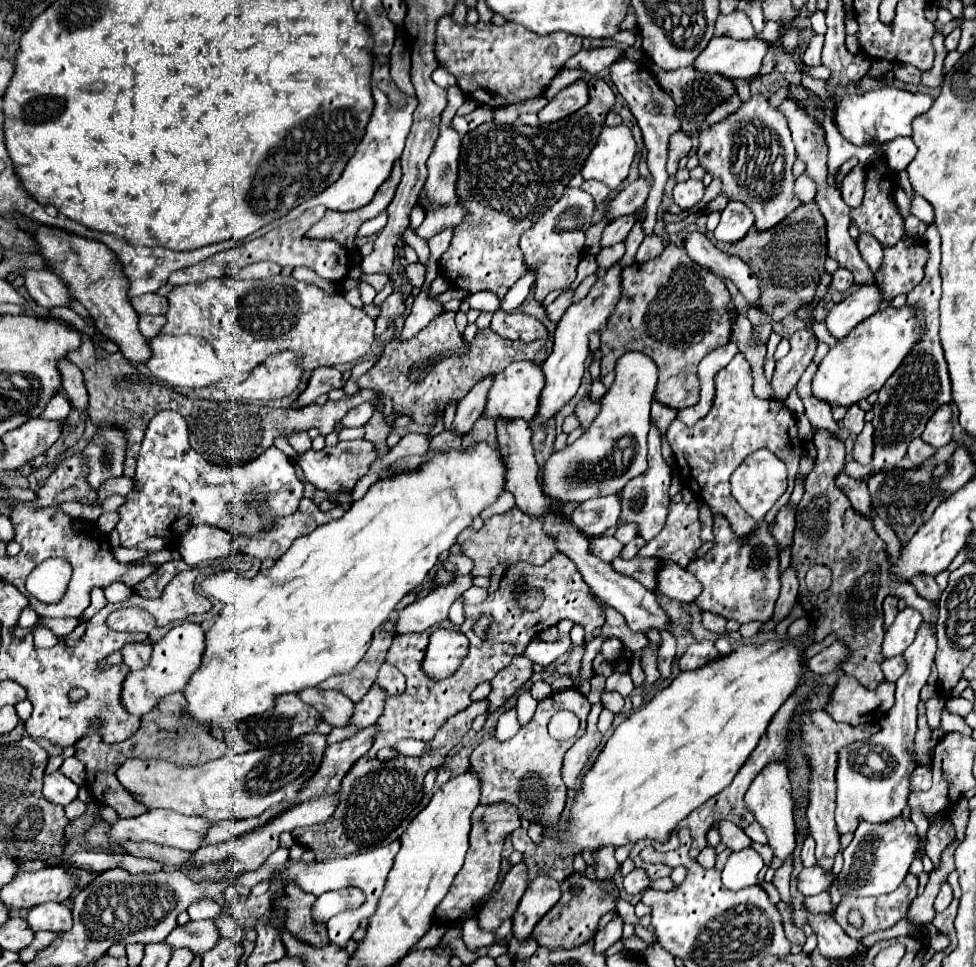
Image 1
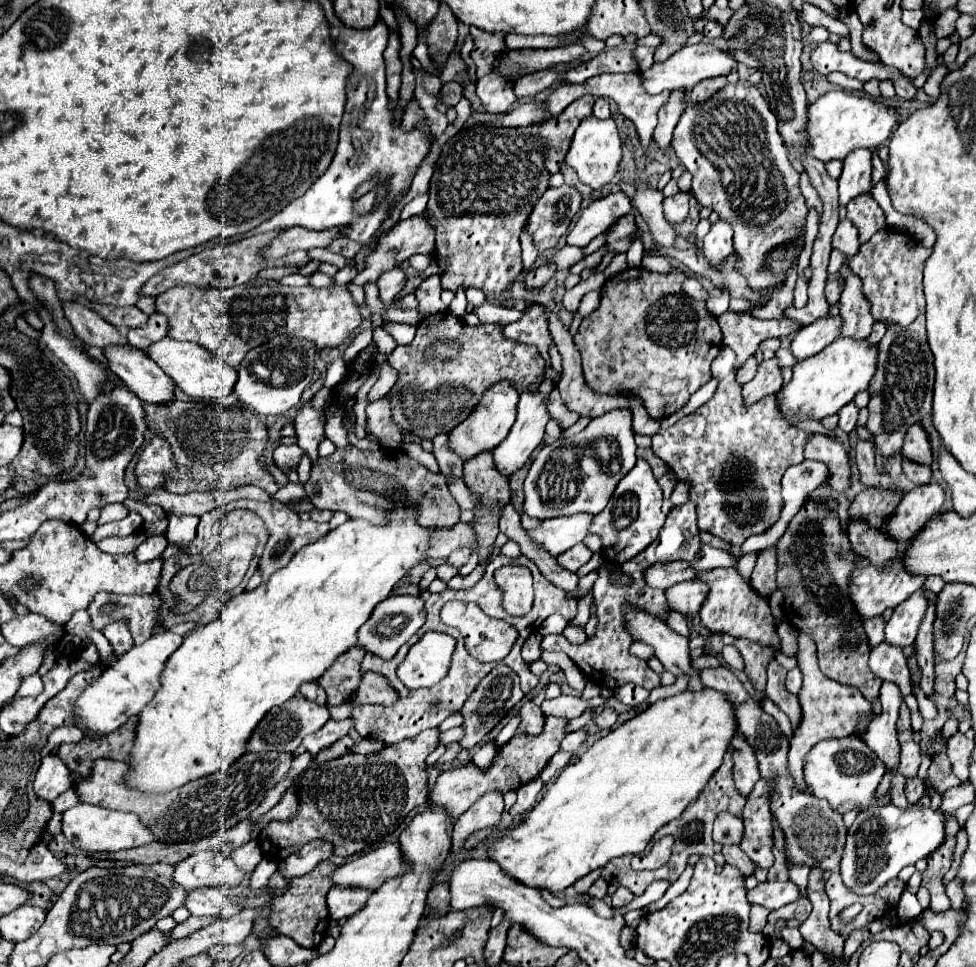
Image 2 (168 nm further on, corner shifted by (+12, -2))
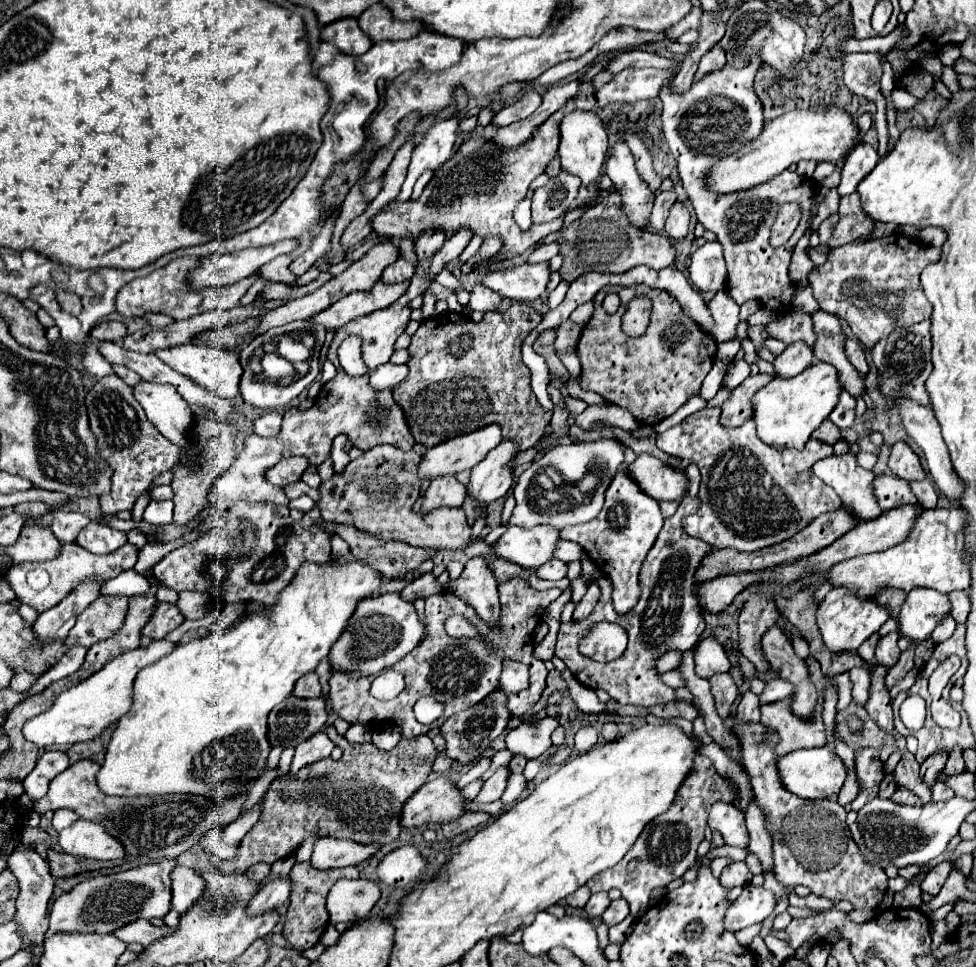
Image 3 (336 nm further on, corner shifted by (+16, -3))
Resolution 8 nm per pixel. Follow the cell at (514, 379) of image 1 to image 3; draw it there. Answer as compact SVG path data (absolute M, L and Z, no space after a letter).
M490 424L478 428L476 432L468 432L452 440L444 440L444 444L430 448L422 456L422 462L418 466L420 478L432 480L436 476L472 470L500 442L502 442L502 432L498 424Z

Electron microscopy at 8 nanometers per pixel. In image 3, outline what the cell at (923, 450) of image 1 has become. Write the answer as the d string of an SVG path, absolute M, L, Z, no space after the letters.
M924 478L920 482L910 482L910 488L914 492L914 496L918 498L918 502L924 506L924 508L934 508L936 502L938 502L938 492L936 488L932 486L930 478Z

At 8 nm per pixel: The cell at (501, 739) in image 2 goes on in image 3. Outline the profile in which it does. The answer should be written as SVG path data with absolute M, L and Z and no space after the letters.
M482 756L480 760L476 760L474 764L472 764L472 768L458 780L458 788L464 788L466 784L470 784L472 780L476 780L476 778L480 778L486 770L490 768L490 758L486 758L486 756Z

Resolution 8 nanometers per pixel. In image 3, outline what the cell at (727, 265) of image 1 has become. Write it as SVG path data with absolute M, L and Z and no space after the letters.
M614 146L610 150L606 174L614 182L616 192L622 196L622 208L630 222L640 230L648 228L656 194L636 172L634 156L628 146Z

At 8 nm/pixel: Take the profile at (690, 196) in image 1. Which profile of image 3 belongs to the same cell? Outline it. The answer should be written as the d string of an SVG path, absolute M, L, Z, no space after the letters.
M674 202L674 206L670 208L670 214L666 218L666 226L664 226L664 234L668 238L674 238L674 240L682 240L688 232L688 220L690 220L690 214L688 214L688 208L682 204L682 202Z

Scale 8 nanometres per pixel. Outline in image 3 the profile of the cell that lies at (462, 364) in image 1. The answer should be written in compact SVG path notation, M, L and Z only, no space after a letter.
M514 302L506 312L486 312L480 324L458 312L442 312L422 322L414 332L412 344L408 348L408 376L404 382L392 388L392 396L396 404L400 404L414 440L424 444L426 448L432 448L442 440L496 422L500 424L506 438L514 438L520 444L520 450L534 446L544 434L544 428L548 426L552 416L552 412L544 412L538 404L530 388L530 370L522 362L522 342L532 332L532 328L536 328L536 324L540 324L540 314L524 302Z

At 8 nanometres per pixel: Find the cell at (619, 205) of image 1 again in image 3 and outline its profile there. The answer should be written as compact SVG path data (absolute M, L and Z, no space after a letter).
M558 242L544 244L544 246L536 248L536 250L530 254L528 262L546 262L546 260L550 260L550 258L554 258L554 256L558 254L558 248L560 248L560 244L558 244Z

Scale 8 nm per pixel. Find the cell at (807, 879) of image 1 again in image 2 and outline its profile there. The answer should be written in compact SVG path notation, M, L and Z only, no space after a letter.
M764 881L746 893L750 905L760 905L766 907L768 911L776 911L782 905L796 901L798 897L800 893L796 891L796 885L790 881L772 881L772 883Z

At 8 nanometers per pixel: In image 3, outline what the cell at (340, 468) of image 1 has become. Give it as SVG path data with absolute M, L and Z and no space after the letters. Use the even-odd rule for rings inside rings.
M370 452L362 454L348 462L342 472L336 472L330 480L320 484L320 500L316 506L324 520L352 524L380 540L402 540L422 548L458 550L470 544L470 526L462 508L434 508L428 514L414 512L414 502L420 494L420 478L414 476L414 470L408 470L408 466L412 468L412 458L408 464L404 454L402 466L398 458L394 462L384 460L382 464L378 464L378 460L380 458L370 456ZM398 486L400 490L390 490Z

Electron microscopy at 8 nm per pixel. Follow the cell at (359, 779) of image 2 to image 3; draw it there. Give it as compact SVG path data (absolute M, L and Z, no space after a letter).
M336 734L334 744L344 750L338 762L324 758L304 766L298 774L286 774L270 784L260 820L240 842L238 856L222 864L225 874L237 876L252 864L272 864L288 858L314 834L380 846L400 836L404 800L414 796L432 772L432 762L436 758L432 738L424 734L412 740L400 740L392 750L380 750L374 744L348 744Z

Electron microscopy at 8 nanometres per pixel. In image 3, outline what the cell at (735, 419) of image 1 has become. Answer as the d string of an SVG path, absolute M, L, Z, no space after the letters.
M708 408L658 434L656 446L670 456L698 464L702 474L700 508L696 514L684 518L682 526L690 536L718 548L754 552L778 544L792 538L816 516L842 506L836 492L816 476L806 484L794 484L798 472L812 468L816 460L832 454L832 446L816 438L810 438L802 450L778 450L756 436L754 418L738 428L724 428L720 424L720 408Z

